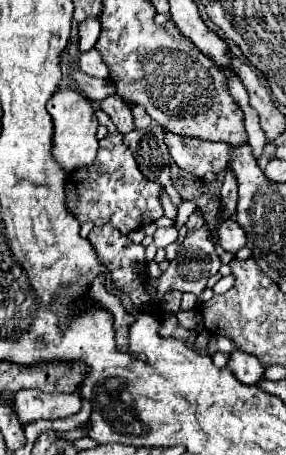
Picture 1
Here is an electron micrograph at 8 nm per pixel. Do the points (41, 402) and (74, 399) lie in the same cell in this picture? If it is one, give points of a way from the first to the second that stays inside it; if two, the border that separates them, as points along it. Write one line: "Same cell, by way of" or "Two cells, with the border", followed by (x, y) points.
Same cell, by way of (38, 407), (46, 407)

